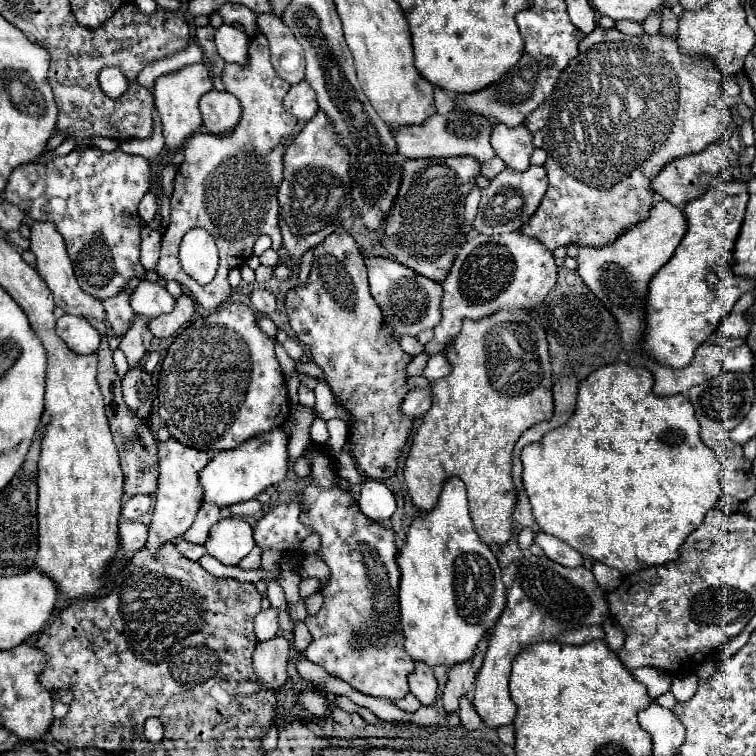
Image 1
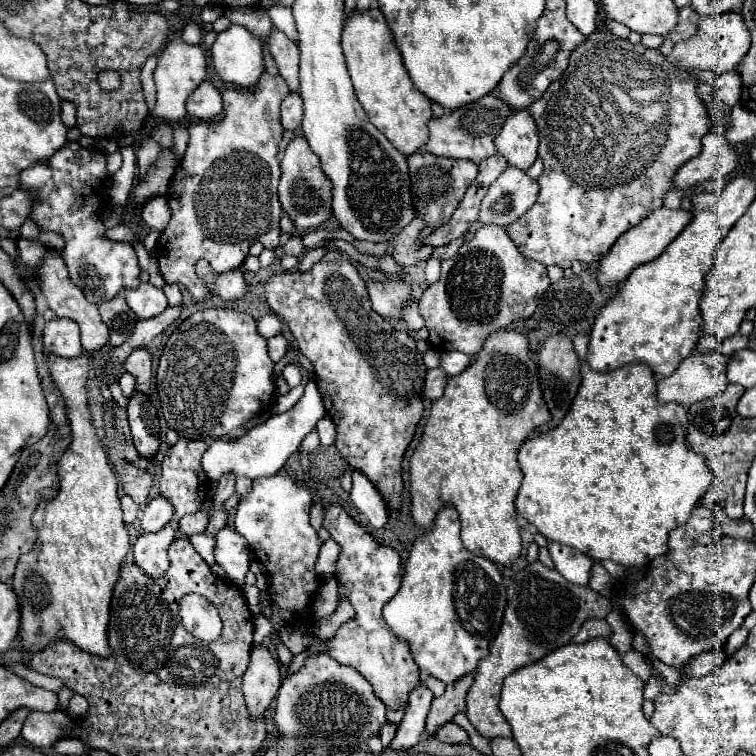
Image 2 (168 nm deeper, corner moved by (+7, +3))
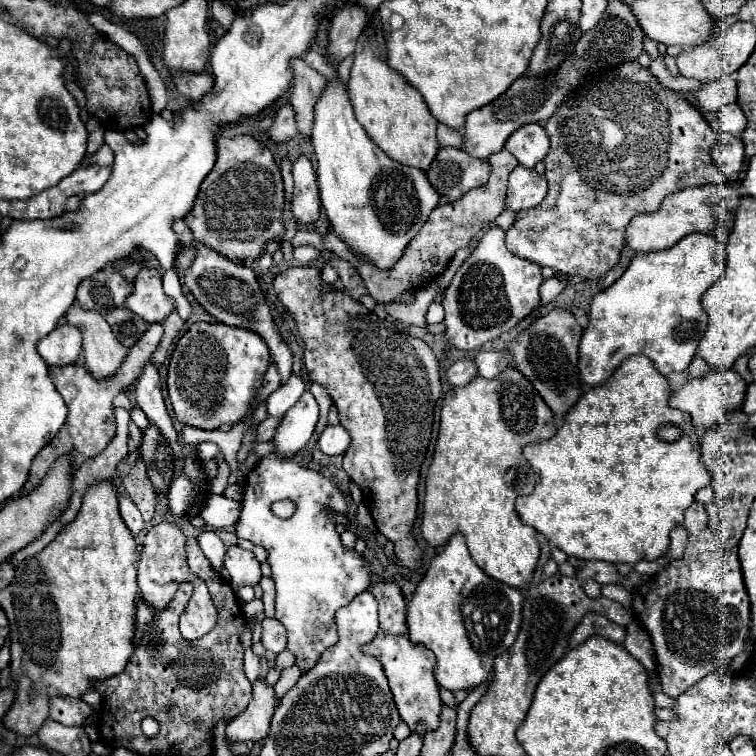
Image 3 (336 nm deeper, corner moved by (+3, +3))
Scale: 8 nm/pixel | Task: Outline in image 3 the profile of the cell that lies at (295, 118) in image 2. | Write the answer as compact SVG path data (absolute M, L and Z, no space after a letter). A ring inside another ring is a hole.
M285 103L275 117L273 127L269 129L269 137L277 143L285 143L297 135L297 121L295 121L295 111L289 103Z

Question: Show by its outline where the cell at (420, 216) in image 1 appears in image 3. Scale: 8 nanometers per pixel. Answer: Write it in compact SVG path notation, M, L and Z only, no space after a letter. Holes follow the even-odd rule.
M441 147L425 175L439 195L455 203L469 189L485 185L489 163L487 159L473 159L461 149Z

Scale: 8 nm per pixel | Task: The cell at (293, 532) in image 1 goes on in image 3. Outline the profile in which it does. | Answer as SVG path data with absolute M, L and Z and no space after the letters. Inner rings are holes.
M265 461L261 469L253 469L253 473L247 473L243 509L235 525L235 535L239 539L247 539L267 551L267 561L271 565L271 579L275 581L277 587L275 619L285 625L289 639L287 649L297 657L297 665L301 667L301 671L311 669L321 657L321 653L337 643L335 611L339 607L345 607L357 593L363 593L369 587L367 563L353 549L351 551L343 549L339 533L335 531L335 523L323 513L323 505L341 505L341 513L347 513L343 493L337 491L337 487L317 471L299 467L295 461ZM283 499L295 503L295 513L289 519L279 519L271 513L271 503Z

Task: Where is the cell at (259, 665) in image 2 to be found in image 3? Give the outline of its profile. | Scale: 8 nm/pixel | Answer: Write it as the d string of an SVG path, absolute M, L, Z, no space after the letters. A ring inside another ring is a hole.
M265 679L253 683L253 699L241 717L235 717L227 725L227 741L259 741L269 735L273 711L277 707L277 695L273 685Z

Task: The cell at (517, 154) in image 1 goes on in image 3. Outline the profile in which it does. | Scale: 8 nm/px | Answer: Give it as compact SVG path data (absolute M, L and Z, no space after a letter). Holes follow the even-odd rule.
M527 123L505 141L505 149L515 155L523 167L535 167L549 151L549 137L539 123Z

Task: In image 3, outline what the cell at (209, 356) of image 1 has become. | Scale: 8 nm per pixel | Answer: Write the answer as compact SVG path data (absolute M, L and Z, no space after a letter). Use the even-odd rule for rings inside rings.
M197 321L177 341L167 369L167 391L175 417L197 429L219 429L249 415L253 397L263 385L269 347L251 329Z

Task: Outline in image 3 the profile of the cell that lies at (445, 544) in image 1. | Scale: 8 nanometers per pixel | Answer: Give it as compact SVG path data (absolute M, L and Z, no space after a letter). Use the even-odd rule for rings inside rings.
M455 533L447 545L441 547L435 557L431 557L429 567L421 581L417 583L417 589L413 591L413 597L407 603L407 627L409 627L409 639L423 643L435 653L435 679L441 687L449 691L469 689L475 685L481 685L489 679L493 657L505 653L513 645L513 639L517 637L519 625L521 625L521 603L523 597L517 589L489 577L469 555L465 545L465 535Z

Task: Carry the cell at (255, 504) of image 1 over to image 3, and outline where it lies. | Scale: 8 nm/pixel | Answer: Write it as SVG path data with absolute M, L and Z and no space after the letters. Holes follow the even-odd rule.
M209 495L209 501L205 503L205 509L201 513L205 523L215 529L235 525L239 515L241 515L241 501L227 499L225 495Z

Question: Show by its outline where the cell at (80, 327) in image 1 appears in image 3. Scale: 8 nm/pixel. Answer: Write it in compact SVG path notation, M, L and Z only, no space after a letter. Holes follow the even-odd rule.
M57 325L39 341L37 351L47 365L71 365L81 351L81 331L71 325Z

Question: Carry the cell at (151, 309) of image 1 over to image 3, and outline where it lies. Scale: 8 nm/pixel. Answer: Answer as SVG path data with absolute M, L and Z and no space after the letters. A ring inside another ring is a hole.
M143 269L137 273L135 293L127 297L125 307L133 309L133 313L143 317L147 323L159 323L175 309L175 301L165 295L161 273L155 269Z

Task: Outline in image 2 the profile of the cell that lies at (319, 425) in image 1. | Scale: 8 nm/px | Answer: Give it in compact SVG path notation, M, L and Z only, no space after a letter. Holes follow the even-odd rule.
M311 379L305 385L303 397L293 405L293 409L289 409L287 413L281 415L271 415L265 423L249 429L245 435L241 435L235 441L227 441L227 439L215 439L209 449L203 453L203 471L209 479L219 479L223 473L235 473L235 475L243 475L249 479L257 479L257 477L271 477L275 475L285 461L299 449L301 441L305 439L305 435L317 425L317 421L325 415L325 407L323 407L323 399L321 393L315 385L315 381Z

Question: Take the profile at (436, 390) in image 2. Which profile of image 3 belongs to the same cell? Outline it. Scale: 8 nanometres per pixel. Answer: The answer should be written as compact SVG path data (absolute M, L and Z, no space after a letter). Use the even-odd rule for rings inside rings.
M461 359L447 369L447 383L451 387L461 387L461 385L467 385L475 375L477 375L477 371L473 369L473 361Z

